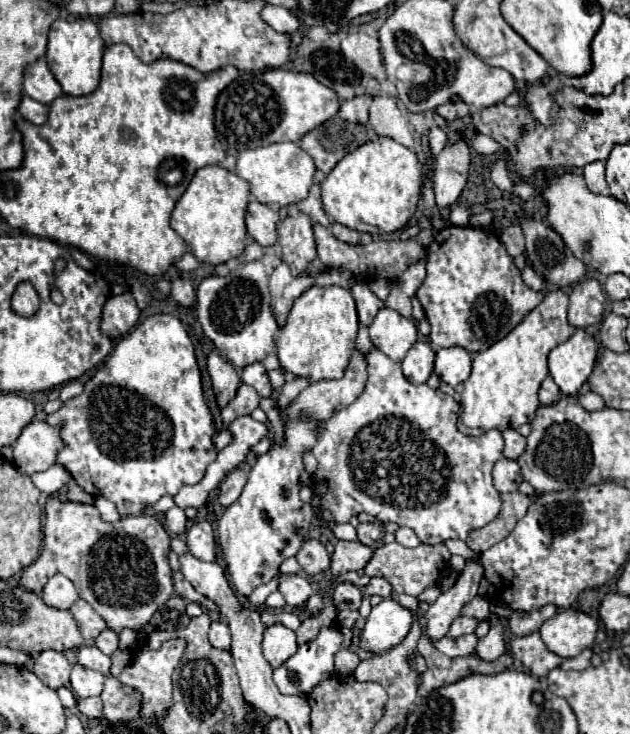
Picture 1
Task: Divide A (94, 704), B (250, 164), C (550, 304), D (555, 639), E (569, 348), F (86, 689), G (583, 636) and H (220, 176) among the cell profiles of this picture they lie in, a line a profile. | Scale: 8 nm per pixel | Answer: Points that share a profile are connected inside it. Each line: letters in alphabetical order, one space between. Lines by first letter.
A
B
C
D G
E
F
H

